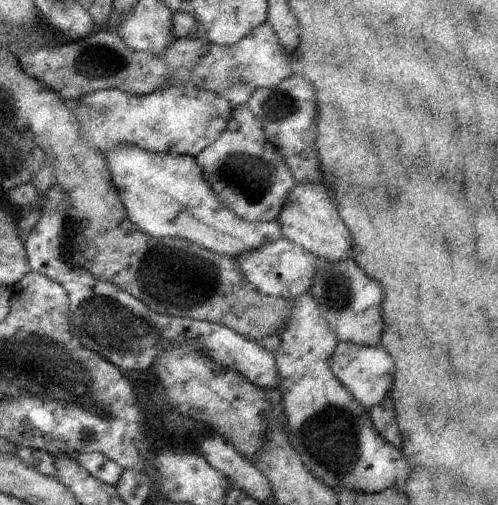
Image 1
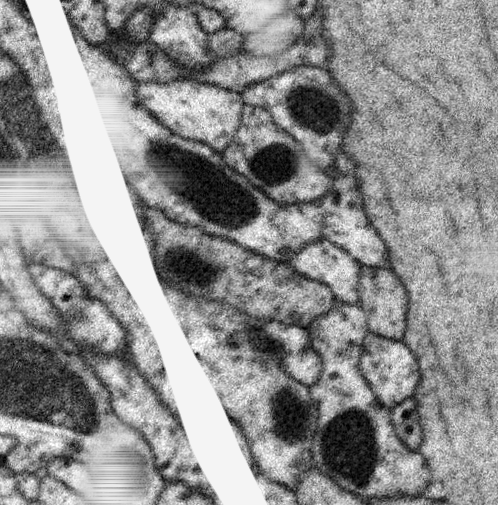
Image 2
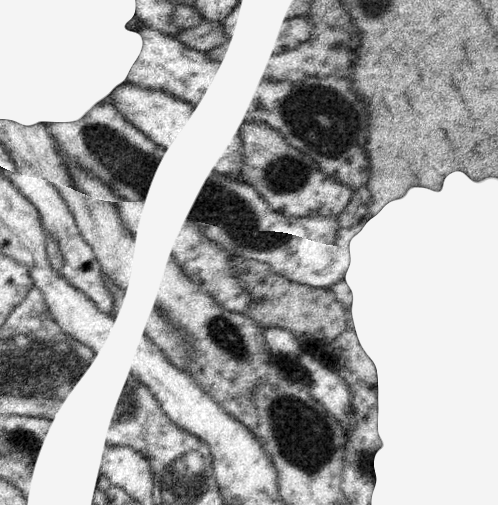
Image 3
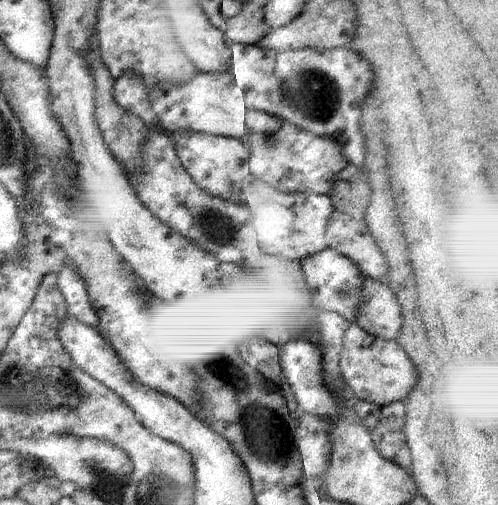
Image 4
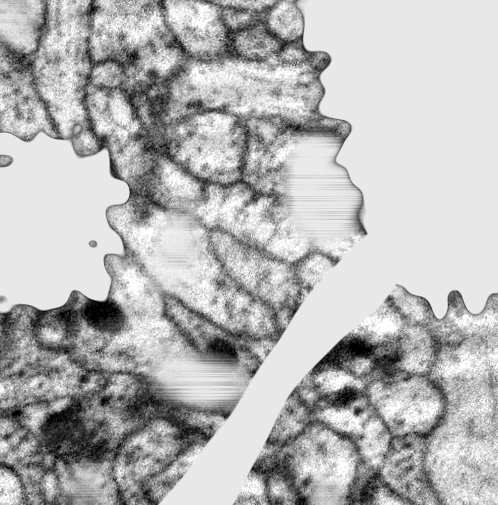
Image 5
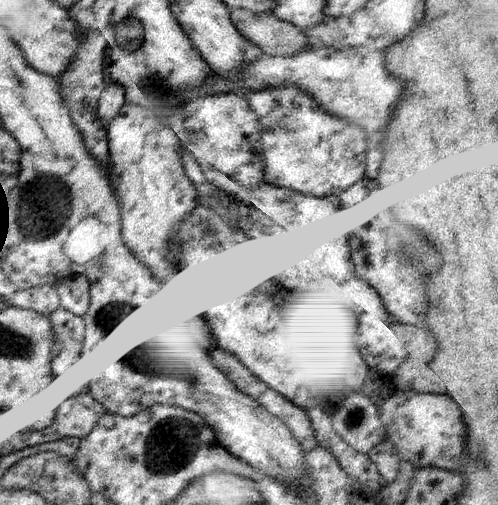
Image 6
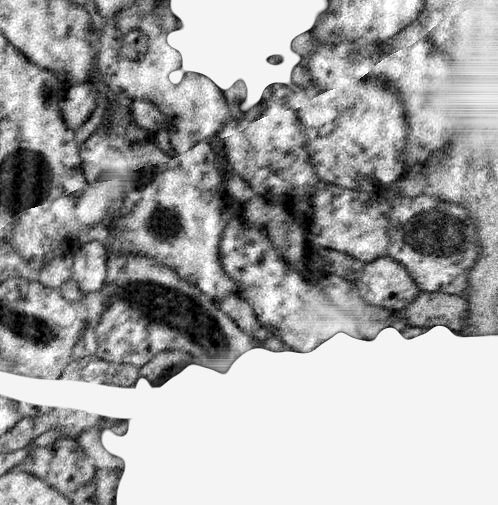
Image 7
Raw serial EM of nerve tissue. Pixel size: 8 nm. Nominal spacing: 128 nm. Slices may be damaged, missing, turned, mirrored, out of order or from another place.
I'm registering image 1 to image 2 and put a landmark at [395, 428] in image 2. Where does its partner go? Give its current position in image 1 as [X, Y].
[379, 435]

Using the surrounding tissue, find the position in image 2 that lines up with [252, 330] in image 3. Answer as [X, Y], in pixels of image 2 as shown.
[236, 313]

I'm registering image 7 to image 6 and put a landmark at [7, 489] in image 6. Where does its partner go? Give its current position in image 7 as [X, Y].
[7, 480]

